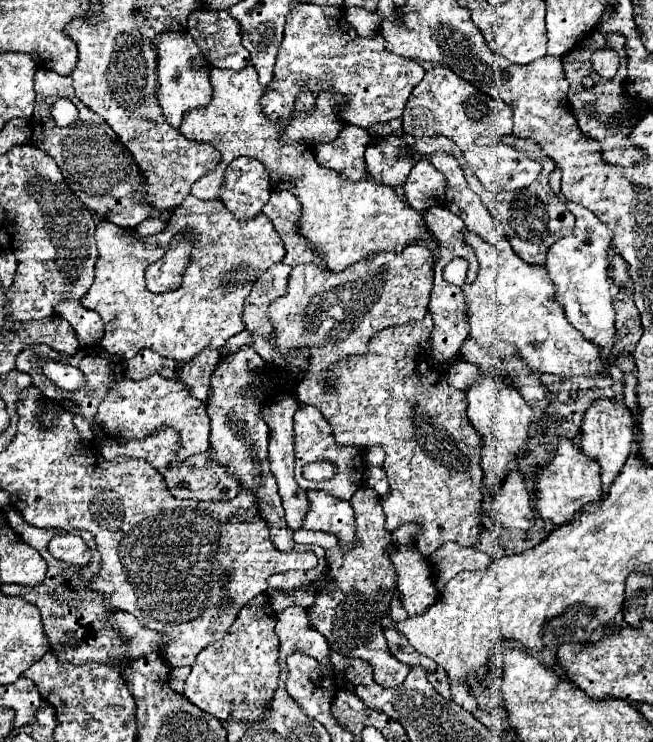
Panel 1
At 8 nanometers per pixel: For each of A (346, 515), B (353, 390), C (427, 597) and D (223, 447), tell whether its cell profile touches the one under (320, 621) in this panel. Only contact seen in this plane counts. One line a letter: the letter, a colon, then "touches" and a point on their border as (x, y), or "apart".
A: touches (335, 536)
B: touches (384, 516)
C: touches (393, 566)
D: touches (293, 539)

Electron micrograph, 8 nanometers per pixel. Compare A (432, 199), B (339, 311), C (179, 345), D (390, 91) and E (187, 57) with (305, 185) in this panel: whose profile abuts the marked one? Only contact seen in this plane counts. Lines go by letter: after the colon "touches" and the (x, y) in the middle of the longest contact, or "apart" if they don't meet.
A: touches (413, 208)
B: touches (366, 257)
C: touches (202, 199)
D: touches (265, 114)
E: touches (204, 105)

